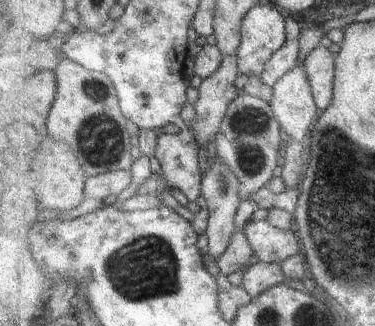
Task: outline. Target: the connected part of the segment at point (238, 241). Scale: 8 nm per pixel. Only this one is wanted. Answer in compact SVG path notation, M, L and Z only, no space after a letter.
M238 230L230 242L230 246L226 248L226 252L216 261L218 262L221 273L230 276L235 272L246 270L251 266L252 258L256 255L256 251L250 242L250 238L244 230Z

